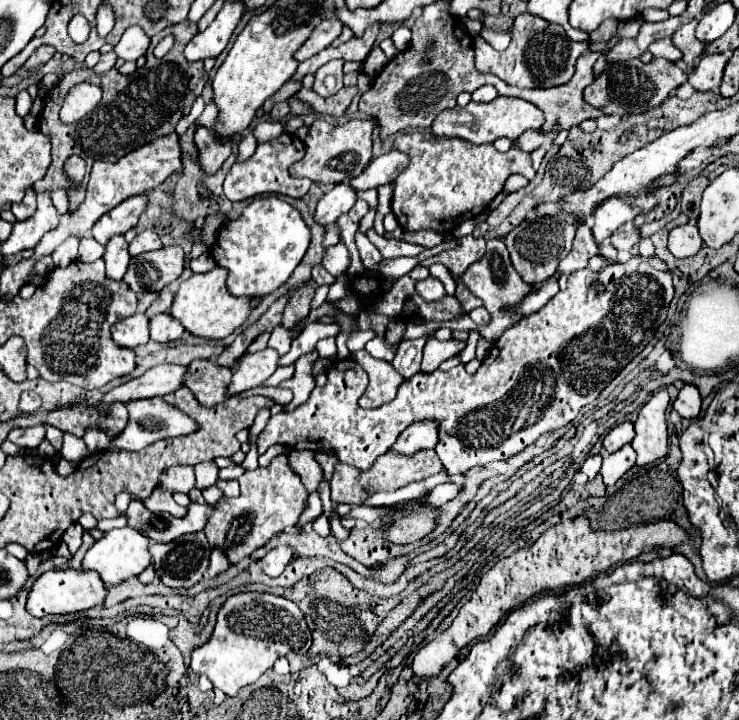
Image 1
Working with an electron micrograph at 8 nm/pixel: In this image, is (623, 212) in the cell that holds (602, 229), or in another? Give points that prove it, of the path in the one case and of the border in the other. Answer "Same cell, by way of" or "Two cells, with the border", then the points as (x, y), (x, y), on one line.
Same cell, by way of (611, 220)

